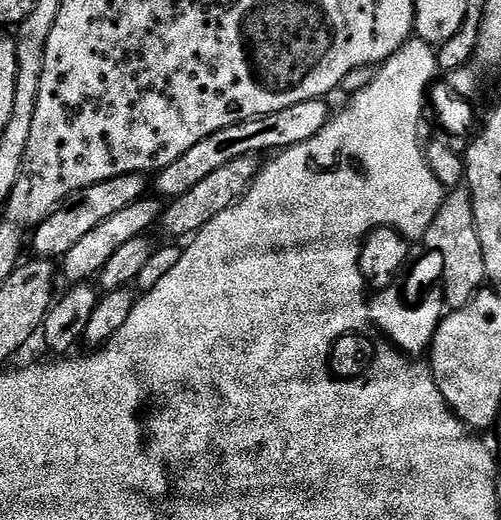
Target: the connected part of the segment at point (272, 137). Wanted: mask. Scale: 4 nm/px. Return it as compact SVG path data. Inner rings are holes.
M323 99L312 101L310 111L312 111L316 117L313 118L312 124L306 125L305 128L304 112L306 112L306 108L305 105L299 104L298 106L292 106L286 110L282 110L278 114L263 116L260 120L247 120L241 124L235 124L228 128L227 134L211 136L202 142L198 142L196 148L186 150L186 154L182 154L178 158L178 162L172 164L167 175L160 174L155 177L155 180L157 179L157 190L160 191L162 195L168 196L167 198L182 196L189 192L194 186L198 186L201 176L214 174L216 170L222 166L226 166L232 160L237 160L240 156L256 156L257 154L261 154L260 152L272 154L277 150L292 148L295 144L301 144L310 138L314 138L314 134L318 134L323 130L326 126L326 122L330 119L330 111L328 112L328 108L324 103L325 101ZM239 132L249 132L249 134L252 135L248 140L248 144L240 145L240 140L236 137Z

